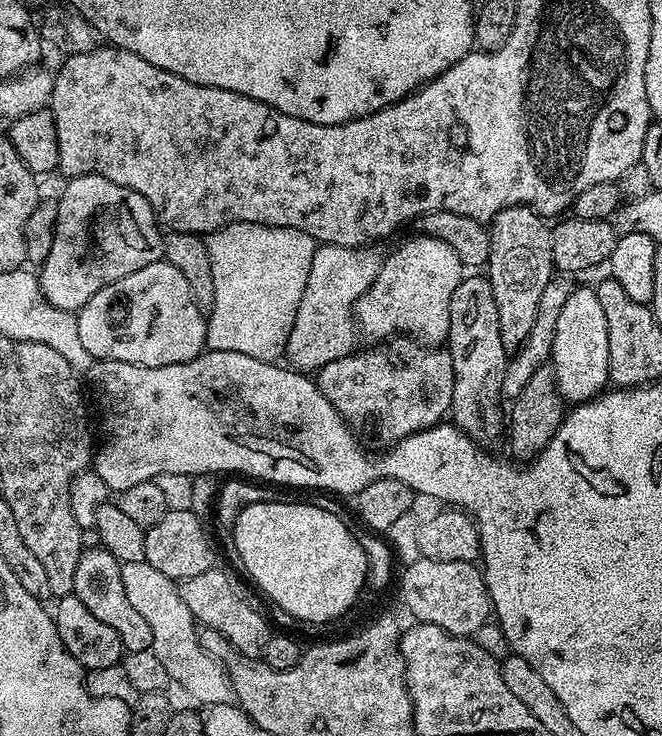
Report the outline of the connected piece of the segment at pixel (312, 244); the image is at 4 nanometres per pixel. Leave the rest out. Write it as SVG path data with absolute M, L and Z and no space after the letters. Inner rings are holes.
M231 224L207 233L206 243L214 278L214 302L206 316L207 351L234 350L249 358L279 361L285 355L318 241L293 228Z

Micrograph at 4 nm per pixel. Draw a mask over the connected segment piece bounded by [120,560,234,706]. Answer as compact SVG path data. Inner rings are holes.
M145 560L126 562L120 565L120 569L122 586L126 586L126 598L130 598L130 606L134 606L134 610L150 622L151 650L165 666L171 683L203 706L233 703L230 678L224 671L224 665L200 644L197 621L192 619L186 602L182 602L177 581L166 578L166 574L158 574L158 570L154 570L154 566Z

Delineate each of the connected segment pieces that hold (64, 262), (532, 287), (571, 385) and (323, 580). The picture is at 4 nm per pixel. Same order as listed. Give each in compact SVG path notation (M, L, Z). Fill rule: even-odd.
M99 174L74 176L58 196L54 246L38 268L40 289L58 310L79 312L102 286L164 259L164 236L156 212L134 190Z
M525 204L510 206L490 221L488 237L490 254L486 275L494 290L494 303L498 306L498 331L502 334L502 346L514 354L530 336L534 318L538 316L538 301L546 282L554 275L552 263L552 228L545 217Z
M573 287L562 314L558 314L558 330L554 334L554 346L550 367L556 374L556 388L569 405L594 400L609 387L608 363L610 362L610 338L606 338L606 313L598 303L595 287Z
M277 498L270 502L258 502L257 504L251 504L246 506L238 514L236 519L236 525L234 530L230 533L230 540L236 543L236 552L240 555L240 560L244 563L246 571L252 575L252 580L285 612L288 616L293 616L296 620L305 620L308 624L328 624L331 620L336 620L339 616L344 616L352 608L352 603L360 596L360 591L365 591L366 581L368 578L368 567L366 566L366 554L362 550L360 545L359 535L344 525L345 521L341 517L330 514L330 510L322 510L318 506L307 502L301 502L301 504L287 504L283 498Z

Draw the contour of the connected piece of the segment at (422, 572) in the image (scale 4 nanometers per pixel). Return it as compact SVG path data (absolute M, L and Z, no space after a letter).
M418 559L414 563L407 565L403 569L404 573L399 573L400 596L404 599L404 604L408 607L408 612L413 617L413 621L430 626L438 626L455 636L475 637L476 632L484 624L489 623L493 615L492 599L488 593L488 587L484 581L484 573L473 562L434 562L433 560Z

